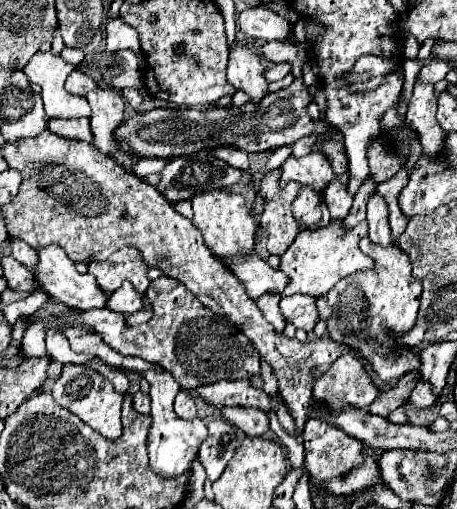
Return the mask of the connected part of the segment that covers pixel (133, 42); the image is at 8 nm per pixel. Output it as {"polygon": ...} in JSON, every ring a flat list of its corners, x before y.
{"polygon":[[107,16,107,50,109,52,117,52,117,50,121,50,121,48,133,48,135,50,135,54,141,54,141,44,139,44,139,32,133,28,133,26,129,26,129,24,125,24,123,20,121,20,121,16,115,16,115,18,111,18,111,16]]}

